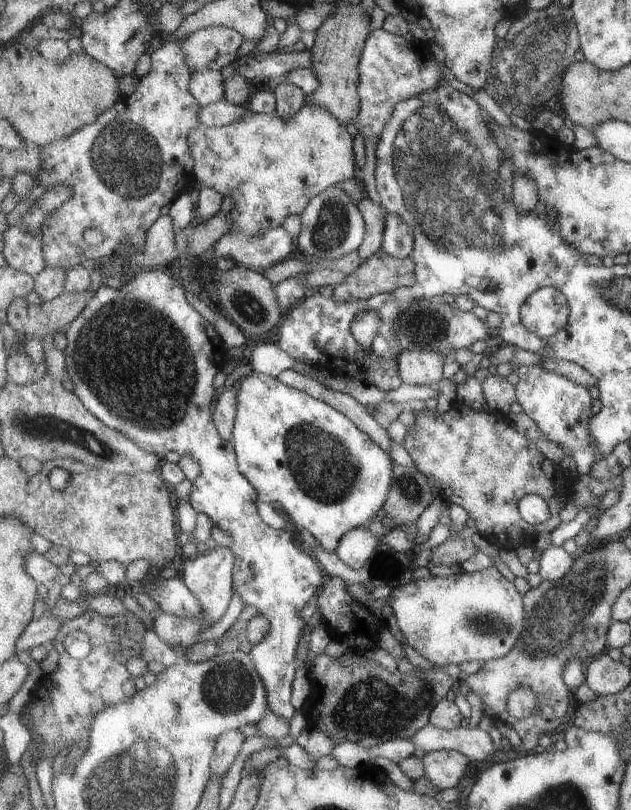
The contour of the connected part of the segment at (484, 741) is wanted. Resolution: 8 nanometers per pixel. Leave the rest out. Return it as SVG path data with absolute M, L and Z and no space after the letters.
M429 724L419 730L412 740L419 750L426 753L441 750L458 751L472 761L483 762L497 750L491 734L488 733L478 727L469 729L461 726L447 731Z

